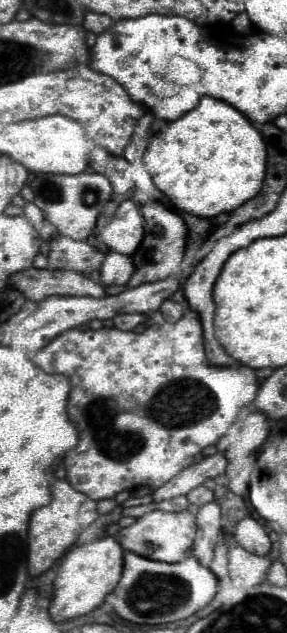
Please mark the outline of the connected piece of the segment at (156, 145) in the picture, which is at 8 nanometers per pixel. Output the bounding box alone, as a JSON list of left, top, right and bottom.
[144,97,266,219]

